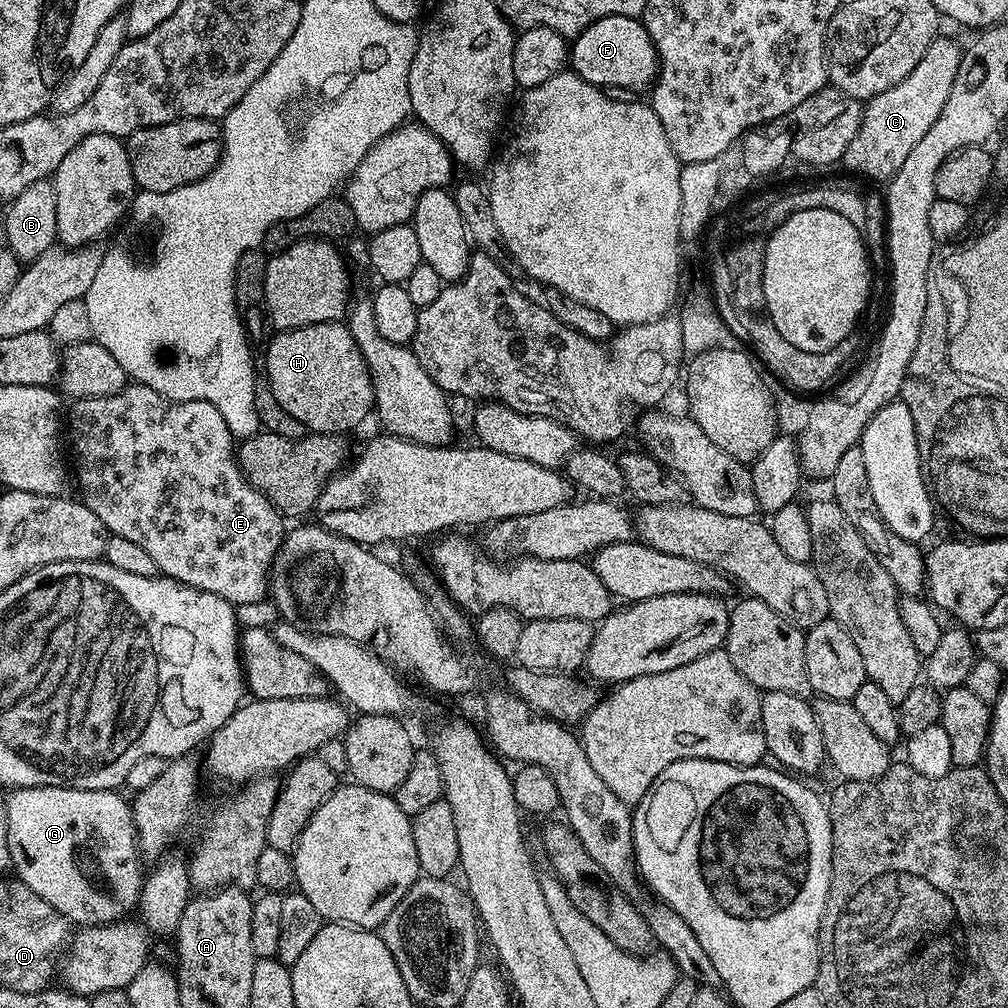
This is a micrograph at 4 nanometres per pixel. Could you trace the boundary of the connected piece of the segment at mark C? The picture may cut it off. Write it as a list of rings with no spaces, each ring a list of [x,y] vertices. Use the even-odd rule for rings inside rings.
[[[938,38],[926,54],[922,54],[922,62],[918,62],[898,86],[890,86],[890,90],[882,90],[882,94],[867,101],[863,105],[864,117],[858,126],[858,134],[854,134],[850,146],[846,146],[843,167],[872,180],[891,180],[902,162],[906,162],[910,150],[914,150],[926,130],[934,126],[938,114],[942,114],[942,106],[946,106],[946,98],[950,98],[950,86],[954,86],[954,78],[960,69],[961,55],[961,45]]]

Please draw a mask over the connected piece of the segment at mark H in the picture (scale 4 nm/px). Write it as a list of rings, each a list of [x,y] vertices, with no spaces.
[[[347,323],[311,324],[280,330],[275,335],[267,341],[264,368],[268,371],[268,388],[286,415],[305,424],[312,434],[348,434],[368,412],[370,416],[376,402],[372,375]]]

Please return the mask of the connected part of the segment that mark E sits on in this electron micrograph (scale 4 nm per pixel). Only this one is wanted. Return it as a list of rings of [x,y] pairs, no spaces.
[[[129,382],[125,384],[122,390],[118,390],[114,394],[109,396],[99,396],[98,398],[86,398],[85,400],[77,399],[76,404],[72,408],[72,413],[67,413],[66,416],[66,436],[72,439],[72,456],[70,452],[70,460],[76,463],[76,480],[80,483],[79,495],[82,497],[82,503],[86,505],[90,510],[94,510],[94,514],[98,514],[98,518],[104,524],[104,527],[108,529],[109,533],[114,536],[121,536],[127,538],[129,542],[138,542],[138,546],[142,546],[142,550],[147,550],[150,554],[150,558],[154,558],[157,569],[163,575],[167,576],[170,580],[177,580],[179,584],[185,584],[191,588],[197,588],[203,592],[209,592],[210,594],[218,594],[218,598],[228,600],[232,605],[237,606],[239,604],[254,603],[259,600],[265,599],[270,592],[270,573],[272,570],[272,560],[278,554],[280,544],[284,541],[284,534],[286,531],[285,517],[279,512],[274,505],[263,496],[255,486],[248,481],[247,476],[244,475],[244,470],[240,466],[238,459],[238,441],[233,436],[230,426],[226,426],[226,418],[222,418],[222,414],[218,414],[218,410],[214,406],[210,406],[210,402],[202,402],[201,400],[195,400],[194,402],[182,402],[181,400],[167,400],[162,394],[158,394],[158,390],[150,390],[150,386],[145,384],[138,384],[135,382]]]

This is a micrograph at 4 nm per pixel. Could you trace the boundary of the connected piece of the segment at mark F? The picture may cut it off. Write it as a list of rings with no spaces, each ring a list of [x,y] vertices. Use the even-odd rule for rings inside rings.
[[[607,16],[598,18],[571,41],[570,68],[591,84],[622,86],[639,93],[655,81],[658,57],[650,34],[637,17]]]

